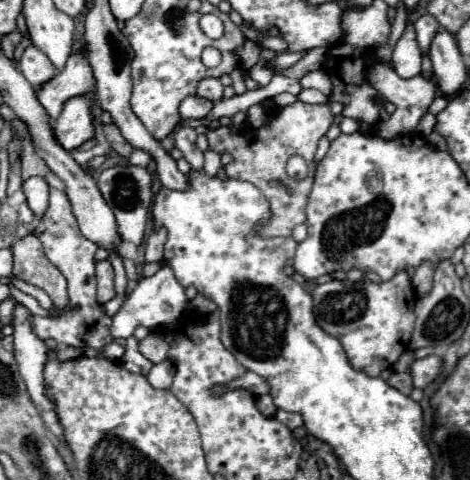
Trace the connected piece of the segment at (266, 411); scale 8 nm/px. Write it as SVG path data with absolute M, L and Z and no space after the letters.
M259 395L257 397L257 409L265 415L265 417L273 417L277 413L277 407L271 399L271 395Z

